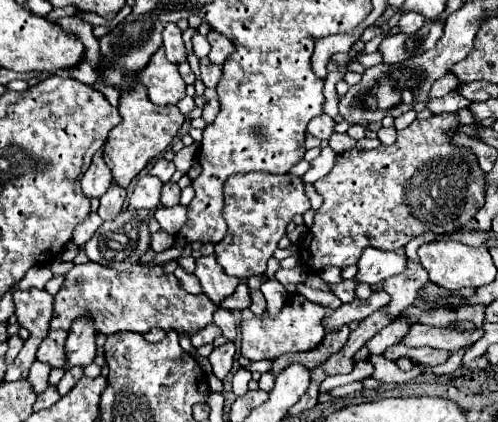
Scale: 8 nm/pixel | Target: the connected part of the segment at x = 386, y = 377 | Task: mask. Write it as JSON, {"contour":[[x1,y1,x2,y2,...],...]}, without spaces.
{"contour":[[371,355,369,361,375,365,375,371,373,371,371,377,379,379,383,383,405,383,405,381,409,381,413,377,419,377,421,373,427,371,423,365,413,365,413,369,407,371,407,373,399,371,397,365,395,365,395,361,385,359,383,355]]}

